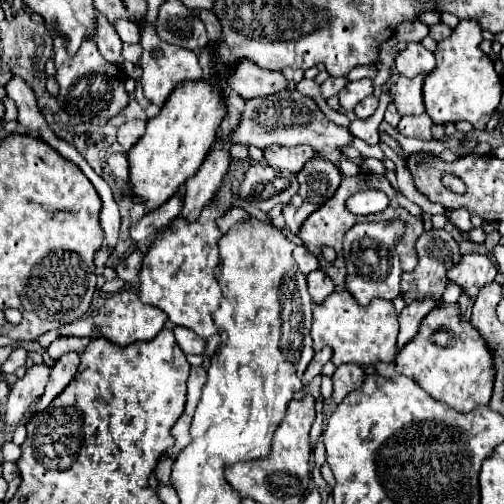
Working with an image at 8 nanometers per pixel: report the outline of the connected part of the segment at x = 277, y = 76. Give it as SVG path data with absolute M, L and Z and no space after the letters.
M240 61L234 71L226 73L226 81L230 89L236 91L244 101L278 95L278 91L284 91L288 85L286 77L280 71L260 69L252 61Z

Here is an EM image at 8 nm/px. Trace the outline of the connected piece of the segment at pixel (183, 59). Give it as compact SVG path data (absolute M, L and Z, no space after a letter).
M142 23L140 25L140 31L142 31L142 57L140 57L140 67L142 67L142 89L144 89L144 95L146 99L150 99L154 105L162 107L164 101L168 99L170 91L182 83L182 81L188 81L188 79L202 79L202 69L198 65L198 57L194 55L194 51L188 51L188 49L182 49L182 47L174 47L170 43L164 43L156 37L156 31L150 23Z

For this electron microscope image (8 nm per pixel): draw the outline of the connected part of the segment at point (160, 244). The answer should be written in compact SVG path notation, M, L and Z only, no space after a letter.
M232 171L226 175L222 185L220 207L204 207L200 219L194 223L188 223L182 217L174 219L172 225L152 241L148 253L144 255L140 271L140 299L148 305L160 307L174 325L184 325L192 329L204 341L218 333L212 321L212 313L218 309L220 301L220 285L214 277L214 269L218 265L218 239L222 233L218 231L214 221L216 217L224 215L230 205L246 205L246 201L242 199L232 199L230 177Z

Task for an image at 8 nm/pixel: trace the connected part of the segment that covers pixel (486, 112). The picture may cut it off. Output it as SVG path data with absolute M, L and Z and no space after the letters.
M466 19L458 23L448 39L438 43L438 49L434 51L438 65L426 75L422 89L426 113L434 123L468 121L474 125L474 129L486 129L494 109L500 105L502 79L498 77L492 59L480 51L480 37L480 25Z

